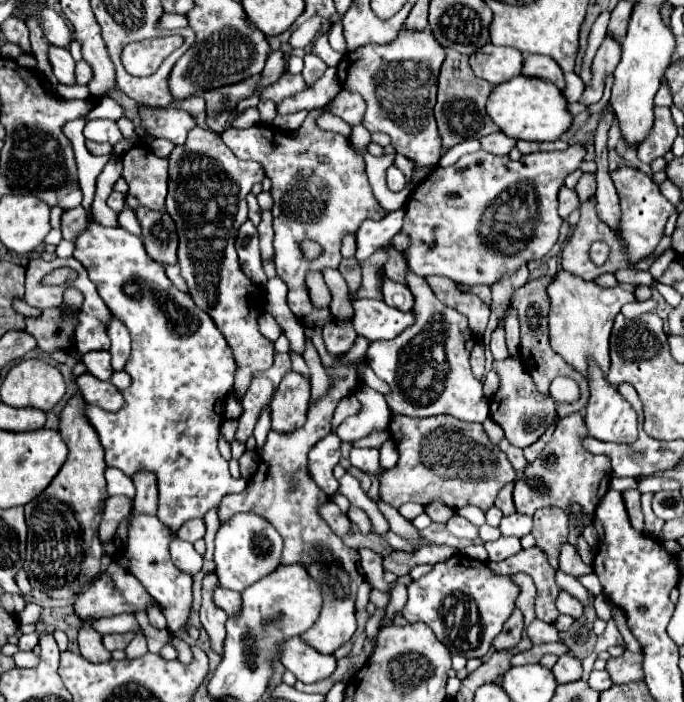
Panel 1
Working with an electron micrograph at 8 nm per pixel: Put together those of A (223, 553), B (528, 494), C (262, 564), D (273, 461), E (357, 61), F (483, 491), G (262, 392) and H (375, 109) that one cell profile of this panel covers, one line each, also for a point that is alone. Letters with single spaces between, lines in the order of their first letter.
A C
B
D
E H
F
G

